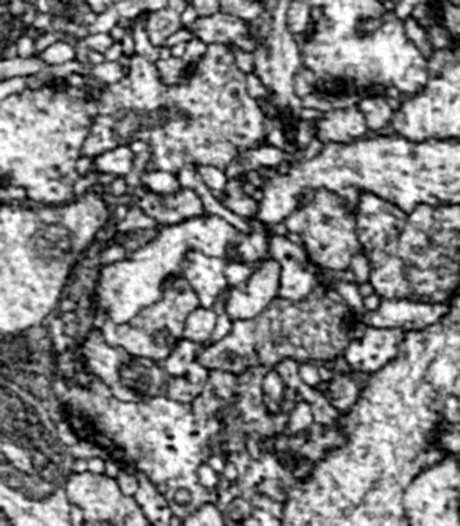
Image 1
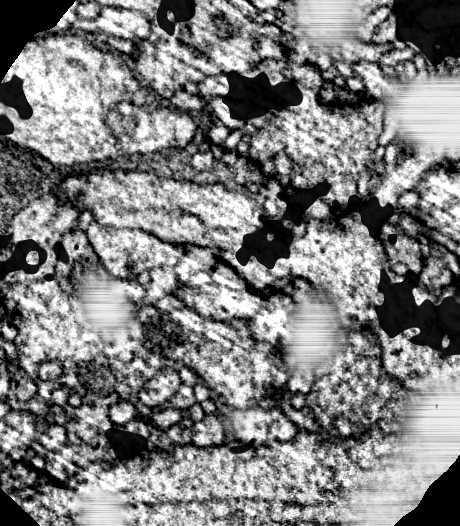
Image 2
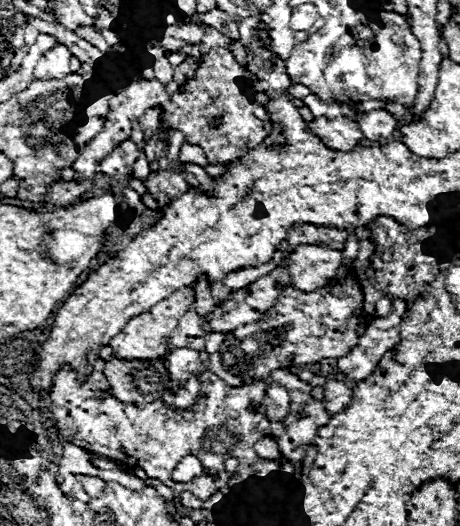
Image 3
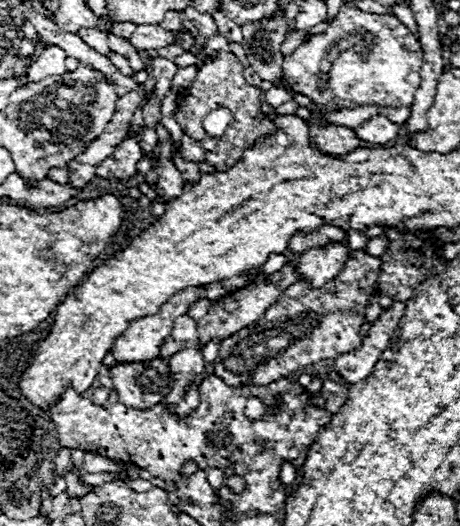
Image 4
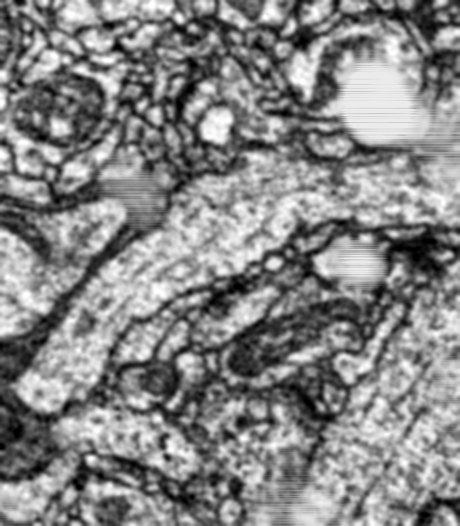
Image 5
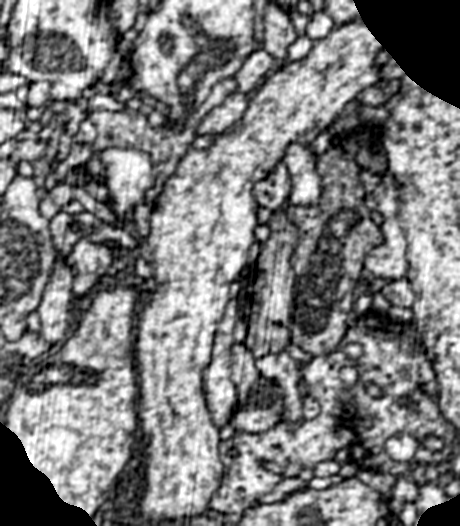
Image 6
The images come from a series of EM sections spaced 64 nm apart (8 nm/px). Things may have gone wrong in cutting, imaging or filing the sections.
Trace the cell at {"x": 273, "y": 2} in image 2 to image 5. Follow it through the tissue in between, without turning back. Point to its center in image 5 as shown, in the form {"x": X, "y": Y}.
{"x": 49, "y": 63}

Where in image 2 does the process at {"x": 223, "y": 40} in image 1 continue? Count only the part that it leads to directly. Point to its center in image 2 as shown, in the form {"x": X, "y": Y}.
{"x": 378, "y": 85}

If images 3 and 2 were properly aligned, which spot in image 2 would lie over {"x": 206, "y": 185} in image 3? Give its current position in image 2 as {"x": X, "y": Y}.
{"x": 271, "y": 193}

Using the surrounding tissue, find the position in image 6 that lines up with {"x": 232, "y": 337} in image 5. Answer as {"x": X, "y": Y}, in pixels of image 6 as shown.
{"x": 282, "y": 316}

